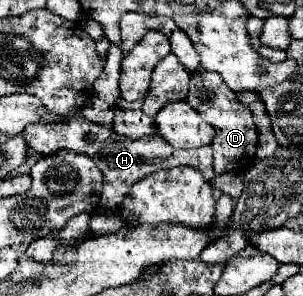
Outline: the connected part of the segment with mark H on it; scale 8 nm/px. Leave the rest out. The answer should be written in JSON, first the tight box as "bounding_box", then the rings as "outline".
{"bounding_box":[23,118,213,208],"outline":[[[79,118],[79,122],[71,122],[71,126],[27,126],[23,132],[27,138],[27,144],[41,156],[53,156],[63,150],[73,150],[79,154],[87,154],[95,160],[97,168],[103,174],[103,190],[101,190],[101,208],[117,208],[119,200],[127,194],[129,186],[135,184],[135,180],[153,174],[155,170],[175,168],[175,166],[193,166],[197,168],[203,178],[209,182],[213,178],[213,166],[211,166],[211,146],[201,146],[195,150],[175,150],[173,146],[167,146],[159,134],[141,138],[141,140],[129,140],[111,128],[103,128],[99,124],[93,124],[85,118]]]}

